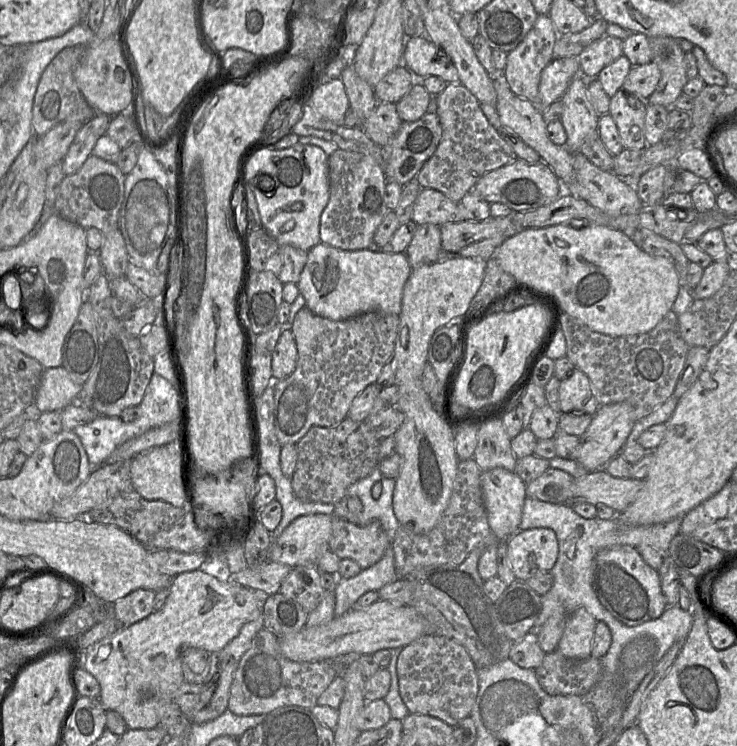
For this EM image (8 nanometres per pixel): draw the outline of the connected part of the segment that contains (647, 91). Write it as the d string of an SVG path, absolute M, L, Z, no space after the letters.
M653 61L642 65L632 65L622 89L642 99L648 99L657 88L660 78L660 70Z

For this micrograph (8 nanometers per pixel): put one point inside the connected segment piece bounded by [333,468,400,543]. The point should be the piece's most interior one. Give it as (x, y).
(375, 491)

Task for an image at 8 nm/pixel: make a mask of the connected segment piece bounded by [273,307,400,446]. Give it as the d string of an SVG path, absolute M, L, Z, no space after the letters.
M307 307L298 311L291 327L298 350L297 365L290 376L274 384L274 428L282 446L296 444L313 426L334 427L347 417L353 399L376 382L384 365L393 358L399 323L397 314L368 312L333 321L316 315Z

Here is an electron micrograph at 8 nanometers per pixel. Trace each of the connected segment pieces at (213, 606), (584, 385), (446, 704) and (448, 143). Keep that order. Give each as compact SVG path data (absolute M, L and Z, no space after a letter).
M200 569L176 575L169 589L170 594L161 610L154 611L138 623L121 628L114 635L90 646L83 653L82 668L91 673L100 684L99 701L105 710L118 712L131 730L153 729L160 724L161 700L175 701L175 692L185 682L181 660L181 652L184 649L195 647L209 653L221 650L238 635L244 624L262 613L268 595L264 591L252 590L237 582L220 581Z
M577 368L573 370L570 377L561 380L559 402L563 414L579 411L593 416L600 407L591 381L583 371Z
M423 635L403 647L397 662L399 691L409 713L436 717L450 726L470 716L479 684L477 667L458 642L437 635Z
M460 82L448 83L435 99L442 137L436 151L424 163L415 180L423 188L438 190L459 202L484 174L518 158L498 130L489 123L477 98Z

